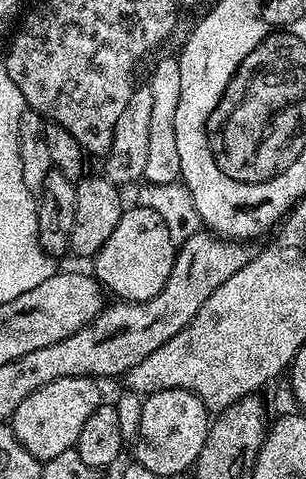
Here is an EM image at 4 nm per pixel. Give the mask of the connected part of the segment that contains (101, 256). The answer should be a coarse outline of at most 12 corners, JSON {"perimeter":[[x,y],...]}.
{"perimeter":[[128,206],[93,257],[124,302],[163,291],[177,245],[153,208]]}

